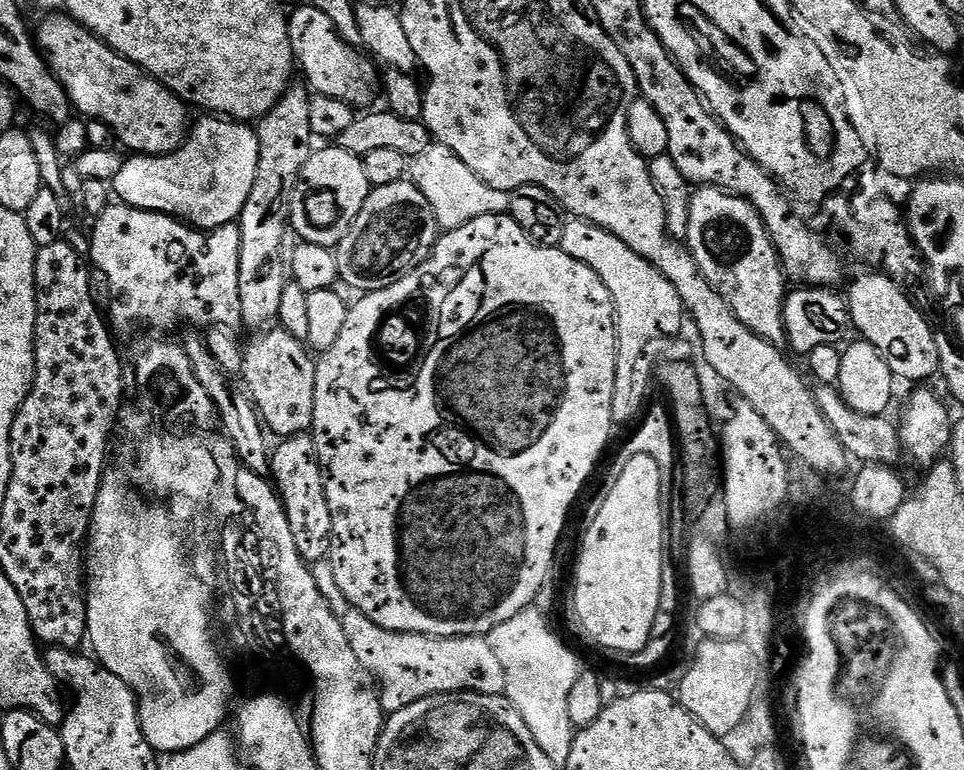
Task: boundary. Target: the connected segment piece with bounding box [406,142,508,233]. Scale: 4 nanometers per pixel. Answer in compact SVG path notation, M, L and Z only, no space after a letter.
M433 142L422 150L422 154L411 157L406 164L406 176L426 198L441 233L458 230L458 226L466 226L466 222L474 222L474 218L486 214L508 211L508 193L486 186L486 182L482 182L482 178L478 178L478 174L474 174L474 170L470 170L470 166L459 160L445 144Z

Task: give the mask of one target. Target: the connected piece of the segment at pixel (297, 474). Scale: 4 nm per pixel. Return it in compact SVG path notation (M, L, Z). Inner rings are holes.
M311 435L285 436L279 441L277 448L273 447L271 457L271 479L284 504L284 513L290 522L290 531L294 533L294 546L298 546L298 554L313 565L319 560L329 559L332 551L332 515L330 514L330 502L326 502L326 486L324 485L324 473L320 462L320 455L316 452L316 444Z

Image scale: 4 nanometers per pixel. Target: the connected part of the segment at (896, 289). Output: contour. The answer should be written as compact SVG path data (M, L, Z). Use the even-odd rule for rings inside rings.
M868 270L865 276L860 276L846 291L846 299L848 302L848 315L851 323L854 325L863 339L870 341L878 350L878 354L882 354L882 358L886 358L886 366L890 366L893 377L904 380L920 380L916 382L928 382L932 375L940 372L940 355L938 354L938 346L936 345L936 334L933 325L912 305L912 300L908 296L901 285L895 280L885 276L883 271Z

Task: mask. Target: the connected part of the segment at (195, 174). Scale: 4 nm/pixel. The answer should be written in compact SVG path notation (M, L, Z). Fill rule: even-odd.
M215 114L201 117L197 124L195 121L191 125L184 145L170 155L129 155L122 170L110 181L115 199L131 208L174 216L201 230L239 221L242 206L246 206L258 174L260 140L256 128L251 123Z

